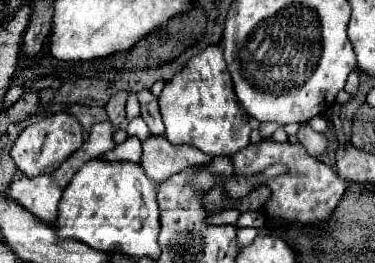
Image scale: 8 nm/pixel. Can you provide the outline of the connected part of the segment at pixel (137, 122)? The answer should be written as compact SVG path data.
M137 117L137 119L133 119L133 121L129 121L129 125L127 125L127 129L125 129L129 135L137 135L141 141L147 141L149 137L151 137L151 133L149 133L149 127L145 125L145 121L141 119L141 117Z

